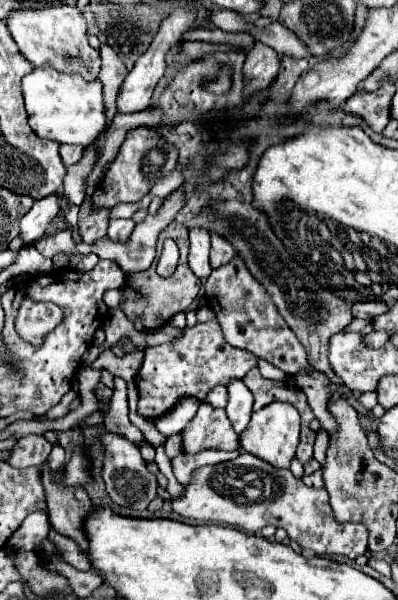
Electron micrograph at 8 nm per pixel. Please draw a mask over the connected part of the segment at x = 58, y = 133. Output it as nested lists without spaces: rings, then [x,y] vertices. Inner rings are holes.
[[[34,68],[22,80],[22,94],[28,112],[30,128],[48,140],[56,140],[60,144],[92,144],[106,128],[106,108],[104,108],[104,92],[102,82],[92,80],[86,82],[82,76],[60,74],[54,68]]]

